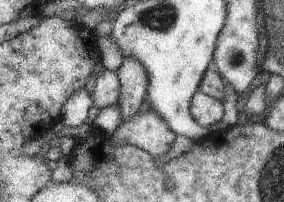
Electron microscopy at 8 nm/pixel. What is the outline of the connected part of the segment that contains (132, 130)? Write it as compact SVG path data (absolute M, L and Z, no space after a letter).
M143 102L138 113L129 121L119 124L108 140L115 148L129 144L159 158L171 149L175 137L170 127L150 108L148 102Z

